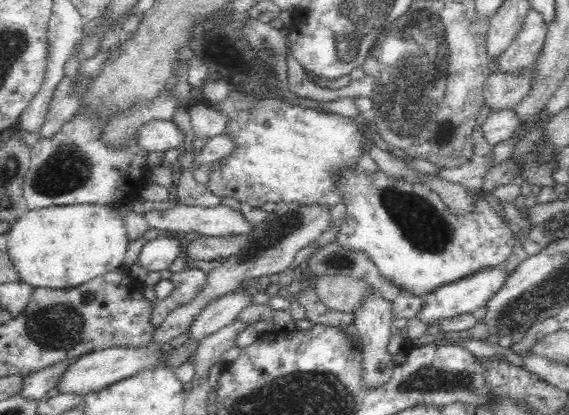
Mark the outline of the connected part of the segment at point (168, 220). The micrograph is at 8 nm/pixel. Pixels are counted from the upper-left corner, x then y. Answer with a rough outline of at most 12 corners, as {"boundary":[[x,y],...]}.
{"boundary":[[177,203],[144,214],[149,228],[248,237],[254,226],[233,203]]}

